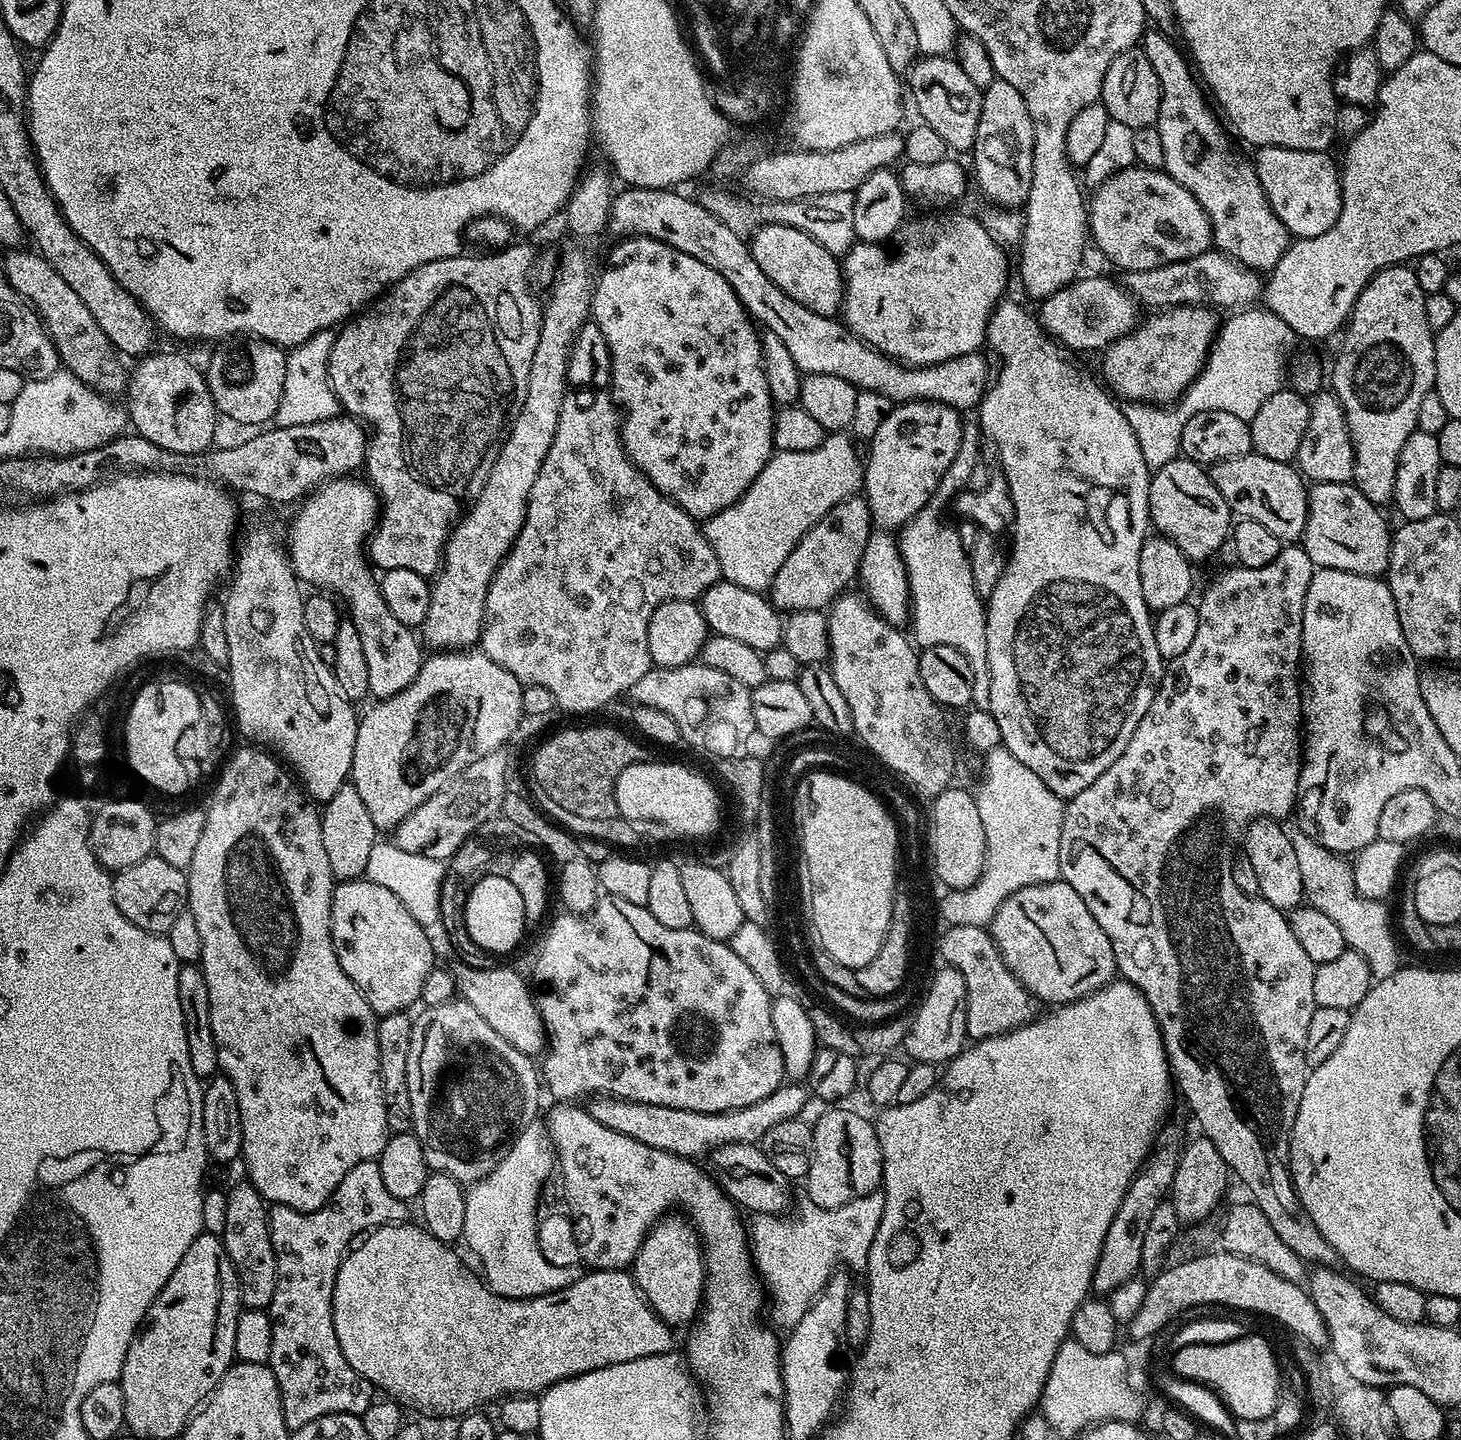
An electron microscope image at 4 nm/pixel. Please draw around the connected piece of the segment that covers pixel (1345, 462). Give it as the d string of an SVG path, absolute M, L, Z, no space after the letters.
M1324 390L1313 395L1310 400L1312 417L1310 426L1306 426L1306 434L1302 438L1302 446L1298 446L1295 467L1309 481L1317 484L1334 482L1347 484L1353 479L1356 470L1356 449L1352 443L1352 435L1348 429L1348 420L1340 400L1331 391Z

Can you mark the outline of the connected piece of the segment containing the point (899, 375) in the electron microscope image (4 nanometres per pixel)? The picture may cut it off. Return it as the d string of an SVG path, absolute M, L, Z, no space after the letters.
M631 186L623 189L625 192L615 197L612 201L612 215L608 217L607 231L613 232L616 238L629 236L649 236L658 242L674 246L682 253L690 254L706 266L718 271L730 283L731 288L743 306L759 325L764 324L764 328L778 336L786 345L786 350L793 355L795 365L800 372L805 375L814 373L834 374L840 378L845 378L858 390L878 392L888 398L894 404L908 403L912 400L930 400L940 404L949 405L960 412L966 409L979 407L987 392L992 372L988 370L988 364L983 357L983 353L971 352L960 355L958 358L948 359L946 362L931 364L930 367L915 367L903 365L893 358L882 355L879 351L869 347L864 341L857 338L839 320L829 316L814 314L806 309L800 302L794 302L785 291L775 286L767 278L766 272L754 260L749 243L734 233L722 220L712 215L701 203L692 197L684 196L683 191L671 188L633 188Z

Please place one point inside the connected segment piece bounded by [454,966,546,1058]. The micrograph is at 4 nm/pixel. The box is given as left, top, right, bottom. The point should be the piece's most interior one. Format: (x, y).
(502, 997)

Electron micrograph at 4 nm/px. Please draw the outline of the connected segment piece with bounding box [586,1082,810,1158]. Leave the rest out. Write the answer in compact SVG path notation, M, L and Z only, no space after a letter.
M785 1082L774 1094L762 1098L762 1102L754 1102L754 1106L746 1106L729 1112L695 1112L694 1110L678 1110L674 1106L658 1106L646 1102L622 1100L611 1094L596 1094L587 1101L588 1113L594 1122L602 1122L609 1130L618 1130L618 1134L626 1134L626 1138L634 1138L646 1146L654 1146L654 1150L666 1150L670 1154L689 1158L707 1157L713 1148L723 1144L759 1145L761 1138L770 1130L770 1126L778 1126L778 1122L795 1120L808 1104L810 1092L803 1083Z

